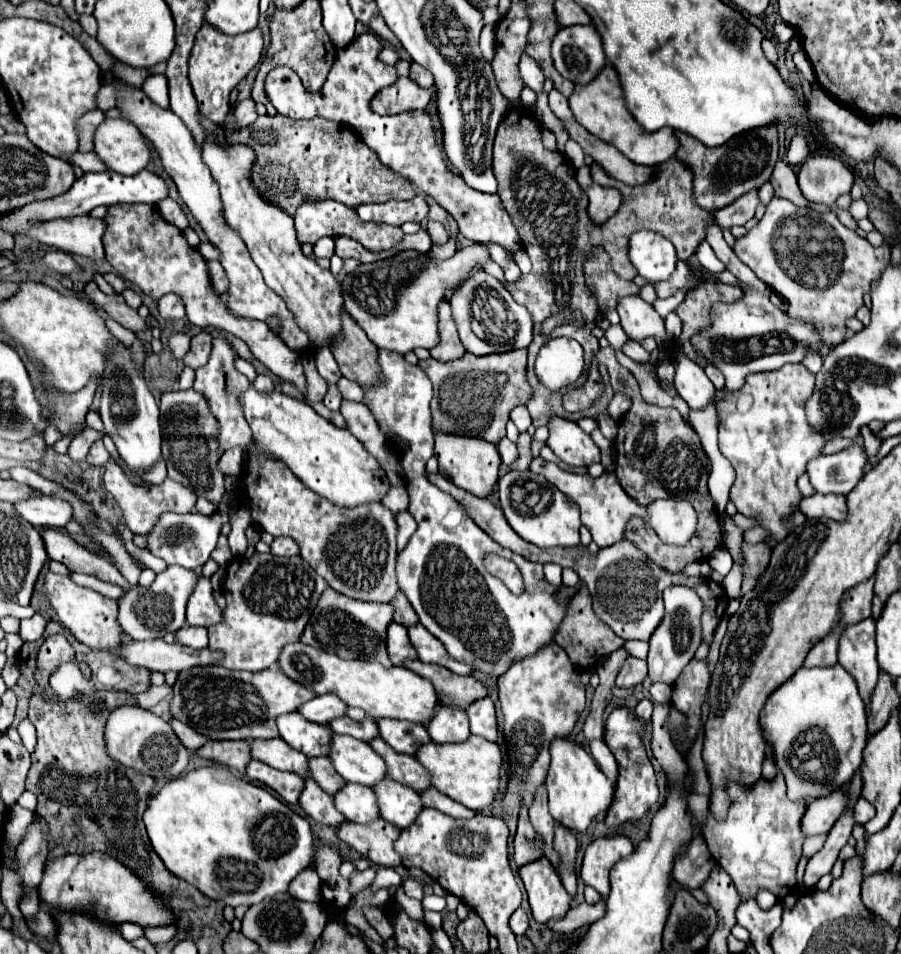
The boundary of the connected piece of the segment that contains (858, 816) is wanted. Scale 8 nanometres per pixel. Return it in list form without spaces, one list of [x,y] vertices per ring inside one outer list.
[[[860,797],[858,801],[856,801],[856,805],[854,805],[854,819],[860,823],[860,825],[864,825],[864,823],[868,823],[872,817],[874,817],[874,807],[864,799],[864,797]]]

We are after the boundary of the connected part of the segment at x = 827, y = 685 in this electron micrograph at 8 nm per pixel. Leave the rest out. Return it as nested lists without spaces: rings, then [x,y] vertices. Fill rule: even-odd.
[[[842,665],[832,667],[812,667],[812,669],[798,669],[782,687],[778,687],[770,699],[766,701],[766,707],[760,713],[760,725],[764,729],[764,739],[772,745],[776,767],[784,773],[786,785],[788,785],[788,797],[792,801],[800,799],[816,799],[828,795],[828,791],[834,791],[848,783],[860,763],[862,763],[862,749],[868,741],[866,731],[866,707],[858,693],[856,679],[846,673]],[[818,727],[824,729],[824,733],[830,737],[830,743],[836,751],[838,765],[834,773],[826,779],[812,779],[806,775],[800,775],[796,769],[790,767],[788,757],[794,751],[794,743],[800,737],[802,731]]]

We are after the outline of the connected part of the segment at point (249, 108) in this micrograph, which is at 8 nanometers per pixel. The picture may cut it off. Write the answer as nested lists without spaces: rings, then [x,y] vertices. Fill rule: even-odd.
[[[244,99],[244,101],[236,103],[236,107],[234,107],[234,119],[236,119],[236,123],[238,123],[240,129],[252,125],[256,121],[256,117],[258,115],[256,115],[254,101],[252,99]]]

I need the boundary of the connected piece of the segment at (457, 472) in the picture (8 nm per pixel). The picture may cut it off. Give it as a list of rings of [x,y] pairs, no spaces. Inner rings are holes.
[[[434,433],[434,455],[438,459],[438,471],[456,487],[476,497],[486,497],[498,483],[502,461],[496,445],[488,441],[480,441],[476,437],[454,437],[454,433]]]

